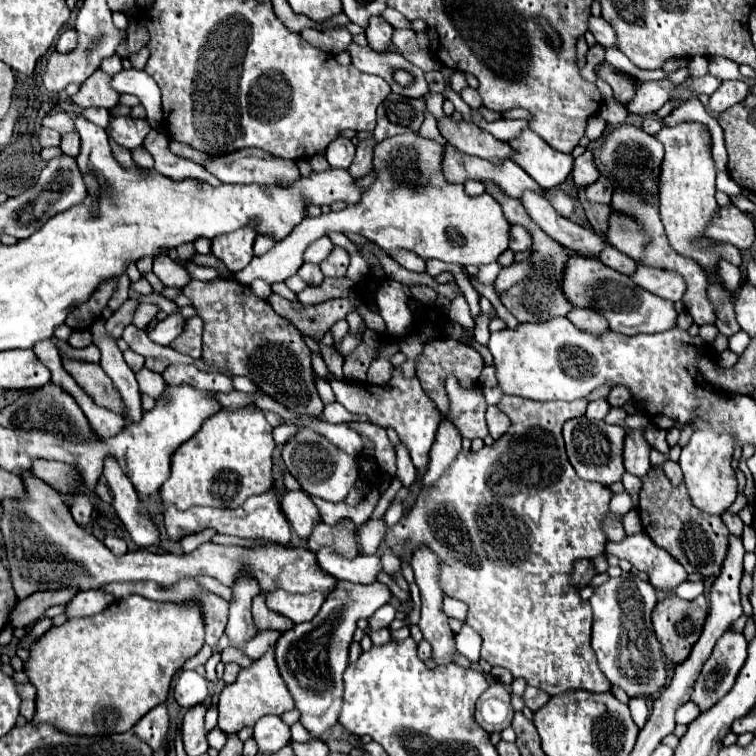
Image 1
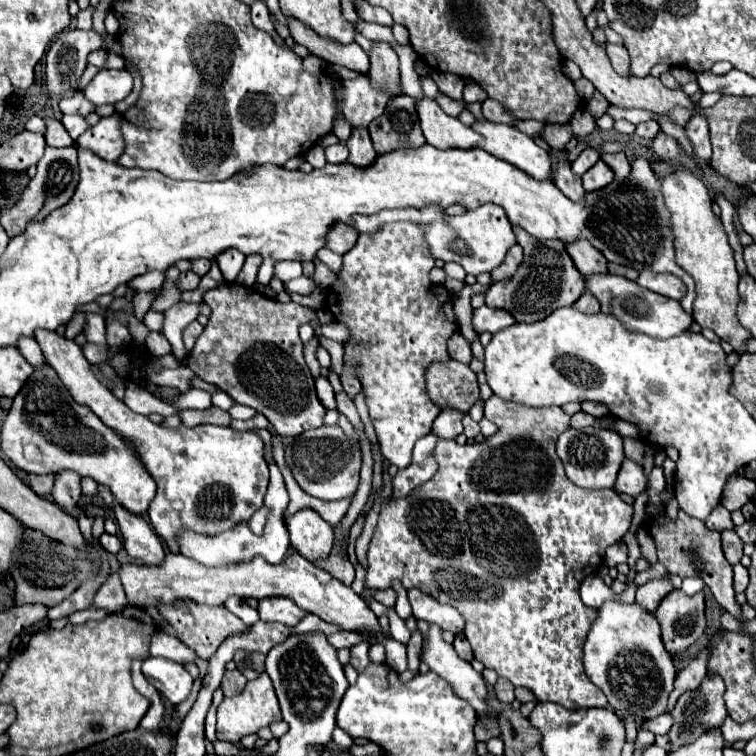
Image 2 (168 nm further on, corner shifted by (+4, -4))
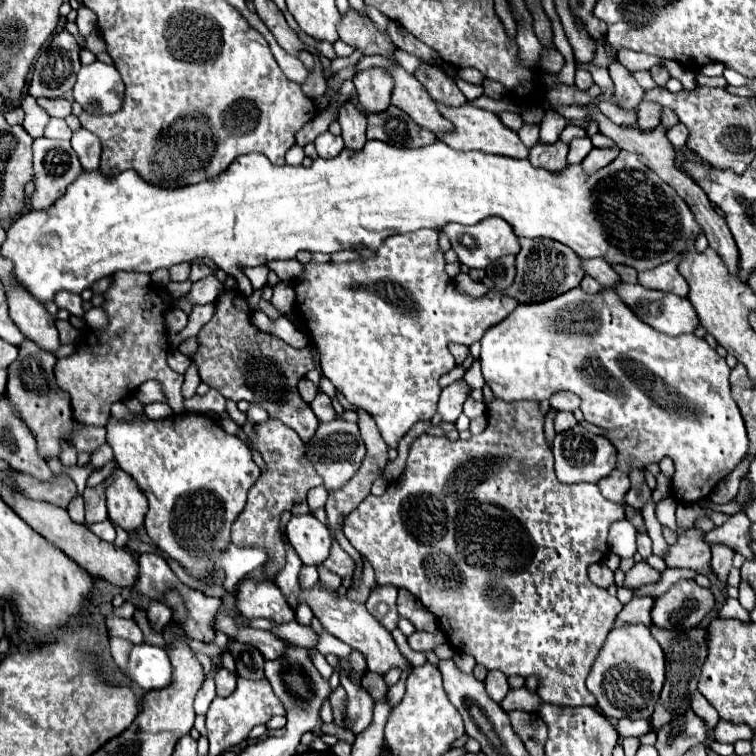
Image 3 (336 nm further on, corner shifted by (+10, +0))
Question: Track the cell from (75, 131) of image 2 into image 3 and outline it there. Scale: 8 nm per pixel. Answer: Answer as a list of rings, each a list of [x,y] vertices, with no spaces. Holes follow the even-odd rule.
[[[53,117],[45,129],[45,137],[57,137],[57,139],[71,139],[71,129],[67,127],[65,119]]]

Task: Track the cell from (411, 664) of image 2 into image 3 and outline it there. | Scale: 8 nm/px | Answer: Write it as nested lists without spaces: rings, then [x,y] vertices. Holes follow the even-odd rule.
[[[399,679],[393,687],[389,687],[389,693],[387,693],[391,707],[395,707],[395,705],[401,701],[403,693],[405,693],[405,679]]]

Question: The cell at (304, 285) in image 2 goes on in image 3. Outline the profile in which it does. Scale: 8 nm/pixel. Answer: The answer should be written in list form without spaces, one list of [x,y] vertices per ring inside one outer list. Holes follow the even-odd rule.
[[[281,281],[281,283],[277,283],[273,287],[273,299],[271,299],[271,303],[283,315],[283,313],[289,313],[295,307],[295,297],[297,295],[295,295],[293,285]]]

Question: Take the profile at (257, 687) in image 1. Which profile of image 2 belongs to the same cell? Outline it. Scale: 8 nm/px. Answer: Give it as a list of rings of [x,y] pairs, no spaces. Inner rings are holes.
[[[261,673],[255,681],[249,681],[239,695],[221,701],[221,705],[217,709],[217,739],[229,741],[229,743],[239,743],[245,735],[257,733],[261,727],[267,727],[273,721],[281,721],[279,701],[277,701],[269,675]]]

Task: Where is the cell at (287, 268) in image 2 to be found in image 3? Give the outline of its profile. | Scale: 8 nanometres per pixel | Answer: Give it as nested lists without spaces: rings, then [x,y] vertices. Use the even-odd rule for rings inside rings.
[[[247,267],[245,269],[245,275],[251,279],[253,283],[253,289],[261,289],[265,283],[267,283],[267,275],[269,275],[269,267]]]

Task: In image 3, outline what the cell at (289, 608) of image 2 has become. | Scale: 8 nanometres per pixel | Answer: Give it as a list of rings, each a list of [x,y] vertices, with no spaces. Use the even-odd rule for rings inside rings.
[[[245,579],[237,587],[237,605],[245,617],[263,617],[275,623],[295,619],[293,607],[273,581]]]

